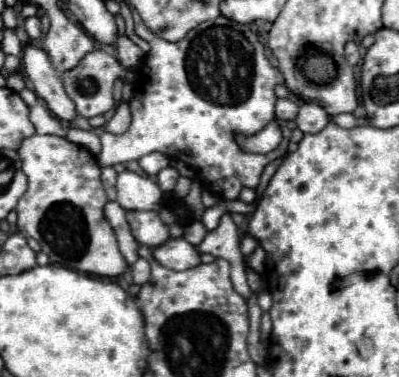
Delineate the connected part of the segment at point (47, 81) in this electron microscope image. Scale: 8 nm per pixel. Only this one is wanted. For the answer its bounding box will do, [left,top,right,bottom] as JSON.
[23,45,77,121]

